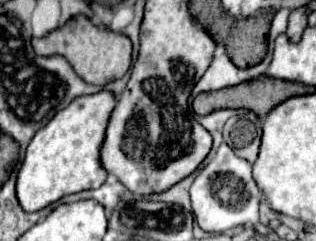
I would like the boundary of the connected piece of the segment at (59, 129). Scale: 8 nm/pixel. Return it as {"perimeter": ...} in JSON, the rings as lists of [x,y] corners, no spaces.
{"perimeter":[[[110,90],[78,96],[36,132],[26,150],[26,158],[16,182],[18,200],[26,212],[42,210],[66,194],[98,188],[104,184],[108,172],[100,162],[100,146],[104,144],[108,118],[114,106],[116,96]]]}

